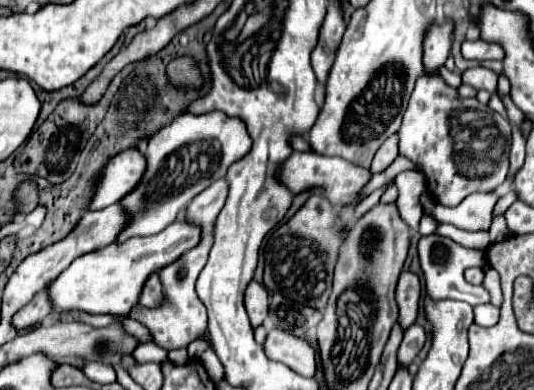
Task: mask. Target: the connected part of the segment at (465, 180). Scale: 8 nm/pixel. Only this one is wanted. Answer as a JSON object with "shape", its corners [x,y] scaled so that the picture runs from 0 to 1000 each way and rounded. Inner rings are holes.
{"shape":[[[835,46],[831,62],[809,56],[801,67],[801,82],[794,87],[794,113],[790,113],[794,190],[779,205],[779,226],[775,226],[764,277],[757,287],[753,328],[745,333],[749,395],[790,426],[790,436],[798,446],[798,467],[801,467],[801,492],[809,492],[828,528],[858,528],[876,497],[888,497],[888,492],[925,492],[948,462],[951,390],[955,390],[955,364],[959,364],[959,328],[955,328],[951,308],[944,308],[936,292],[929,292],[914,272],[899,267],[891,251],[884,251],[880,277],[873,277],[869,272],[873,256],[865,256],[858,246],[854,226],[843,226],[820,195],[824,169],[843,144],[846,82],[850,82],[850,56],[843,46]]]}

